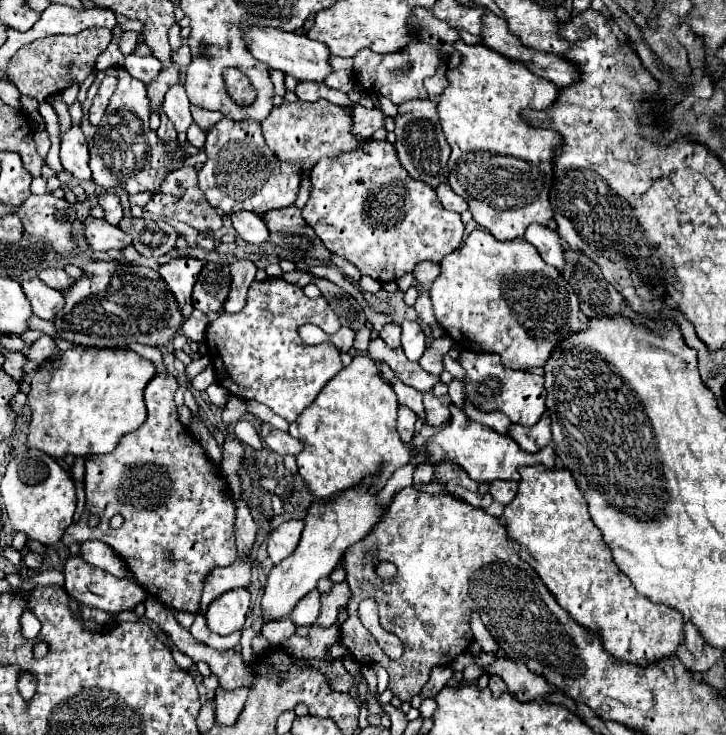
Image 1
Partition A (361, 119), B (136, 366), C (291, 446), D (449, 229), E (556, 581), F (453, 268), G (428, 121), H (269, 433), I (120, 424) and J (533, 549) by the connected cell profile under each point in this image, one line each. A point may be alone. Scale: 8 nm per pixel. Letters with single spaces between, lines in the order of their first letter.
A
B I
C H
D
E J
F
G

